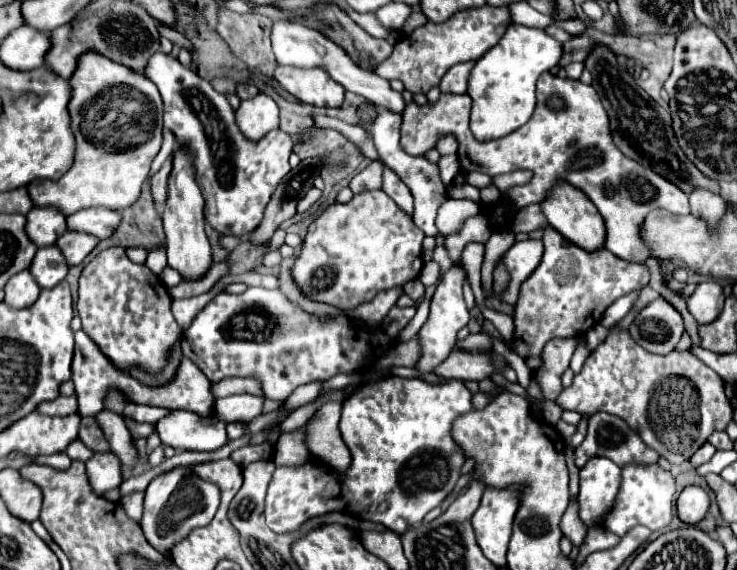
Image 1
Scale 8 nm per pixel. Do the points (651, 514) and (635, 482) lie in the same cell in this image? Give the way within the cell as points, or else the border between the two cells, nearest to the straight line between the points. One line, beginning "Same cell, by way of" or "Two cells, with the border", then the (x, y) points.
Same cell, by way of (654, 492)

